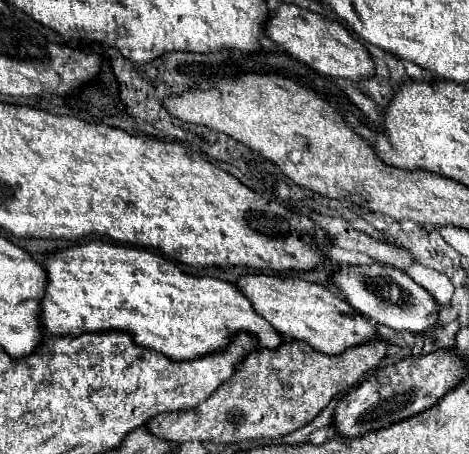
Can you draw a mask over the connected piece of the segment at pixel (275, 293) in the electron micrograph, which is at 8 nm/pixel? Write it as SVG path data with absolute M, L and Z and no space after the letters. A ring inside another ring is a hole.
M242 276L238 288L250 298L254 310L264 316L278 332L292 340L304 340L322 354L342 354L352 346L360 346L378 338L378 324L370 322L364 314L358 314L342 294L332 288L310 284L300 278L282 276Z

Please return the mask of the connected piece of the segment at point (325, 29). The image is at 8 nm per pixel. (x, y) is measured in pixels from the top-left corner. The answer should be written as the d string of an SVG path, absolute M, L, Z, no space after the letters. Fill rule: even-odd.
M280 4L268 24L270 26L266 26L266 34L272 42L280 44L288 54L306 62L320 74L326 74L332 78L344 78L352 82L360 82L376 74L368 48L360 40L350 36L350 32L332 18L320 16L310 10L302 10L298 6Z

